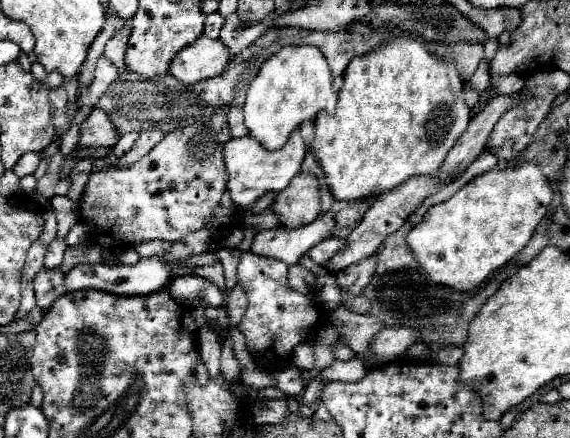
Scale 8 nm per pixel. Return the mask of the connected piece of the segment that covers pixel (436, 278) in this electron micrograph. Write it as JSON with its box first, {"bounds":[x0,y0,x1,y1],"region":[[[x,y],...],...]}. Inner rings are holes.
{"bounds":[405,161,553,291],"region":[[[533,161],[505,171],[493,169],[461,187],[449,201],[433,205],[405,241],[429,283],[471,291],[527,245],[551,199],[553,189]]]}

